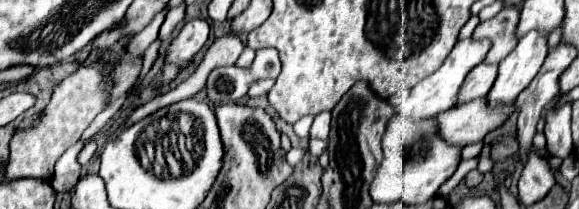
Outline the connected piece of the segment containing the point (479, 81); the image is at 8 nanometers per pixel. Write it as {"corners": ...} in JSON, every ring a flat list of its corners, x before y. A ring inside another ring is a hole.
{"corners":[[480,64,476,66,476,70,472,70,472,74,468,74,462,90,460,90,460,102,468,102,468,100,476,100,488,94,488,90,492,88,492,82,496,80,498,74,498,64]]}

